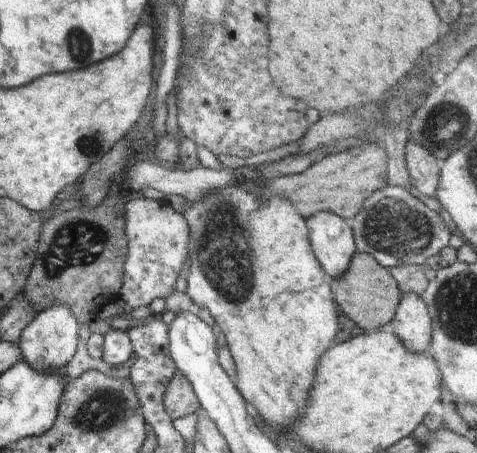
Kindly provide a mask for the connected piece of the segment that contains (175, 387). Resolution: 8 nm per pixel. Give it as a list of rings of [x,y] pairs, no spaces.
[[[176,369],[164,393],[163,403],[172,420],[179,419],[200,410],[192,385],[180,370]]]

